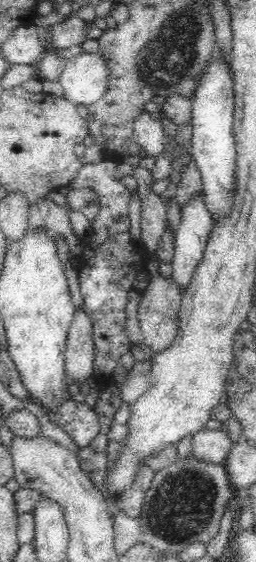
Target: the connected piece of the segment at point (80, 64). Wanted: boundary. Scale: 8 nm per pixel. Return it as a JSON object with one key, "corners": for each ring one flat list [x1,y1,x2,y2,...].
{"corners":[[100,53,81,55,66,61,65,69,59,77,62,98,70,104,88,107,96,103,106,93,108,70]]}

